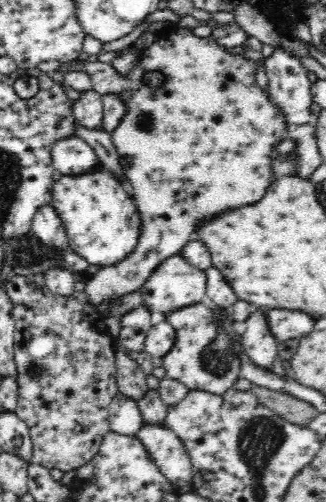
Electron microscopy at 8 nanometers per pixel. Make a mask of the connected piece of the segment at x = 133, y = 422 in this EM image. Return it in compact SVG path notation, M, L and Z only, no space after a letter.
M118 393L109 407L109 428L113 433L138 437L144 427L137 402Z

